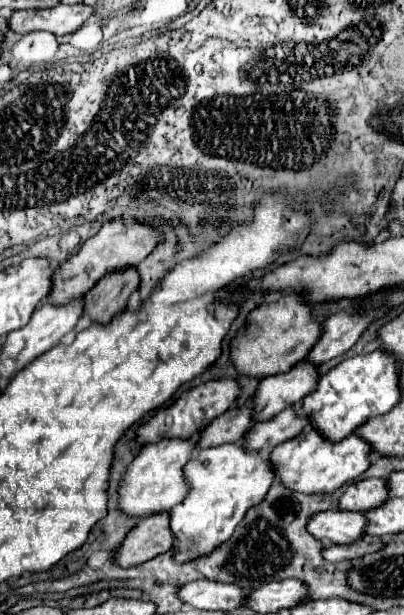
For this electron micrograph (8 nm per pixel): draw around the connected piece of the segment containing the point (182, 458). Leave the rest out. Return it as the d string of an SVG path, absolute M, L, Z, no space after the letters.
M160 440L156 444L146 444L140 454L134 458L134 462L128 466L128 472L120 484L120 506L124 514L146 518L150 514L170 510L178 502L182 502L190 490L184 478L184 466L192 458L196 450L194 440Z

